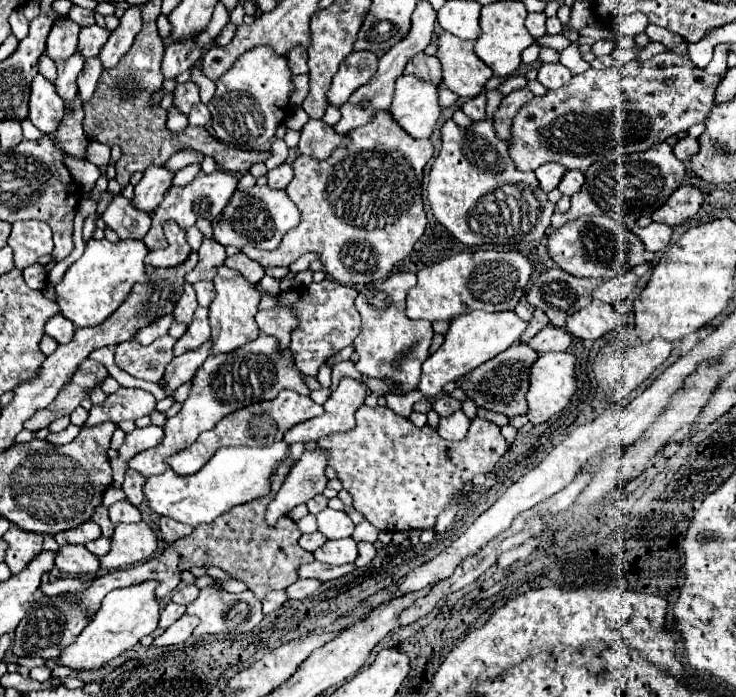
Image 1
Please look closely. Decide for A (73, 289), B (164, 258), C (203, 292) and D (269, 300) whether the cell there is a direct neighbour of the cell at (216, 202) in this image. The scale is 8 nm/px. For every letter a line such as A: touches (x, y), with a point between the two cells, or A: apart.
A: touches (145, 245)
B: touches (175, 222)
C: apart
D: apart

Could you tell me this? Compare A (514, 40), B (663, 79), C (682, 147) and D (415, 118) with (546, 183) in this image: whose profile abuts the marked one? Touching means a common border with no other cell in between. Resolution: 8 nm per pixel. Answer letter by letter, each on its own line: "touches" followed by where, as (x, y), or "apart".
A: apart
B: touches (554, 163)
C: apart
D: apart

